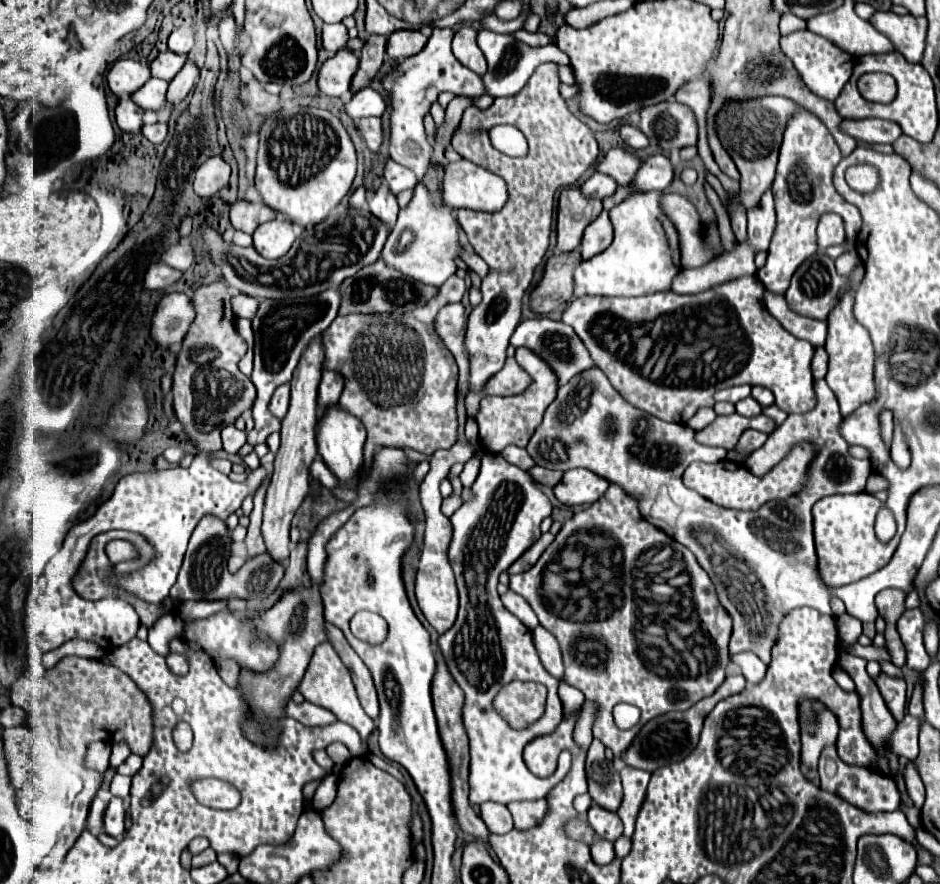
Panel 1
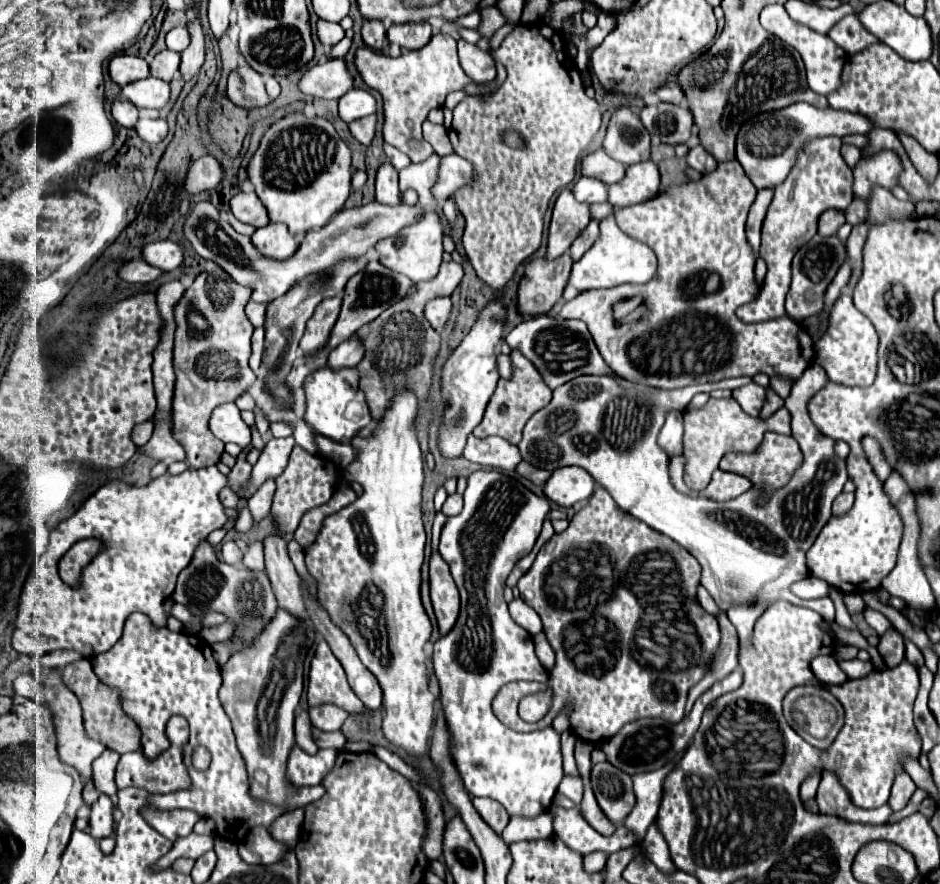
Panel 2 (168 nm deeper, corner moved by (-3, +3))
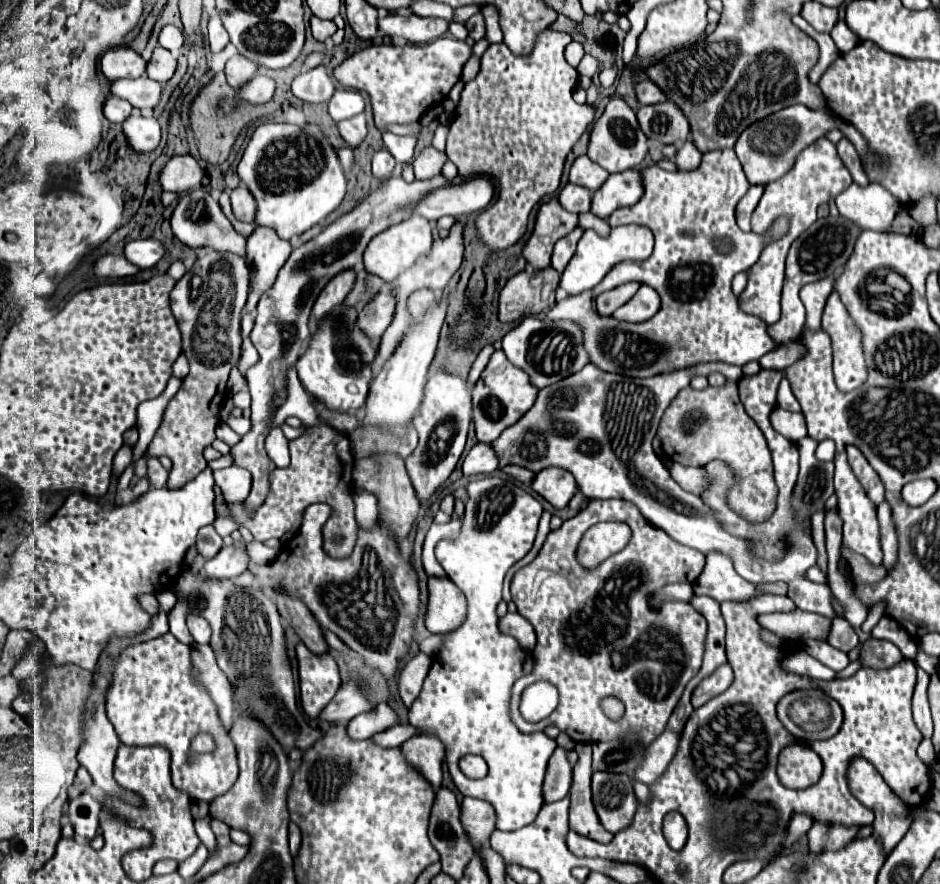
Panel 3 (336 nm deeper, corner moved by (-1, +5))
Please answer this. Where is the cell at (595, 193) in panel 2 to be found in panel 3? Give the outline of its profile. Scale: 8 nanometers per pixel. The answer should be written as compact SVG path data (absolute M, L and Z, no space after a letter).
M568 183L568 185L560 191L558 201L560 201L560 205L562 205L566 211L580 215L580 213L590 211L592 193L590 193L588 189L584 189L584 187L578 187L578 185Z

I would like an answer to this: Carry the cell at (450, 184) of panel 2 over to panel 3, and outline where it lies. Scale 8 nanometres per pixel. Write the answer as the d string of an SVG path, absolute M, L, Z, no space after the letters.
M434 147L422 149L420 155L412 163L416 179L432 179L432 177L440 175L446 161L448 161L448 157L444 153L440 153L440 151L436 151Z

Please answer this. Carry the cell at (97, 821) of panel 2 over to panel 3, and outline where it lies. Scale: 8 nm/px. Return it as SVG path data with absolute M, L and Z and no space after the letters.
M82 793L80 797L68 803L68 817L74 827L74 833L82 841L92 841L98 833L98 817L102 811L102 803L96 801L92 795Z

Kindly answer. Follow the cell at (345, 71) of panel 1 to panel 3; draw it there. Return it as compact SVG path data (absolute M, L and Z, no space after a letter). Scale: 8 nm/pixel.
M324 65L300 73L292 83L292 93L304 103L326 103L334 95L334 79Z

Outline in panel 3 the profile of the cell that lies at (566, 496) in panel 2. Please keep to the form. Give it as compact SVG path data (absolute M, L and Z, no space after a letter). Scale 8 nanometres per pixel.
M542 469L536 473L532 485L538 495L542 495L554 509L564 509L572 495L578 491L574 477L564 469Z

